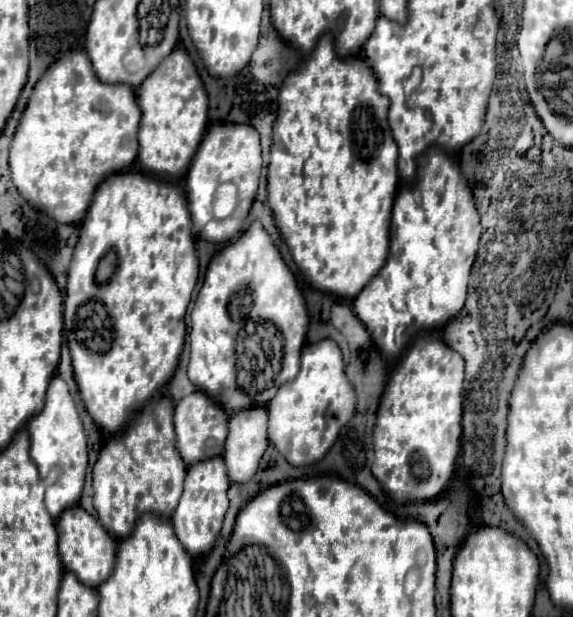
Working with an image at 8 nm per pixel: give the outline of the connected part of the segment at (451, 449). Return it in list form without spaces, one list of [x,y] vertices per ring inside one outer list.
[[[416,341],[402,355],[382,393],[374,427],[372,473],[398,503],[438,497],[454,471],[462,435],[464,361],[444,341]]]

